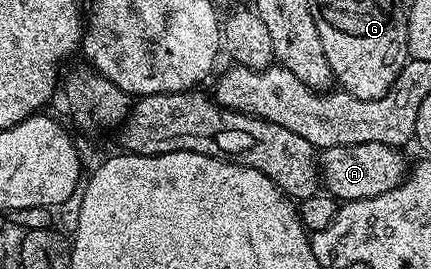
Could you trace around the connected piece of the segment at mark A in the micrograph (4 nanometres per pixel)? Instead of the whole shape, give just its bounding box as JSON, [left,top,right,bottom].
[319,144,407,204]

